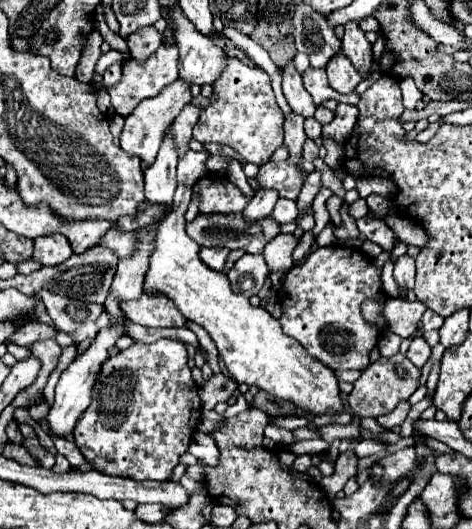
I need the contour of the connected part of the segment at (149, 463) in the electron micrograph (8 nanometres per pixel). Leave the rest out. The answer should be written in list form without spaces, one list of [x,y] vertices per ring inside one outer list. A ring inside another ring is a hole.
[[[159,339],[151,345],[137,343],[103,363],[95,399],[79,417],[73,435],[89,463],[105,475],[167,481],[179,455],[187,451],[199,419],[201,399],[187,365],[185,345]]]

